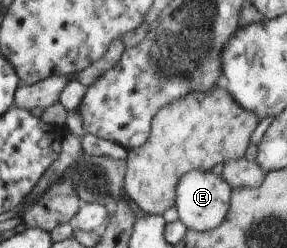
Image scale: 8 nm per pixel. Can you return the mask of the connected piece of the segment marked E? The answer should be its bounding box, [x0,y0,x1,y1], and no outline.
[176,169,232,232]

